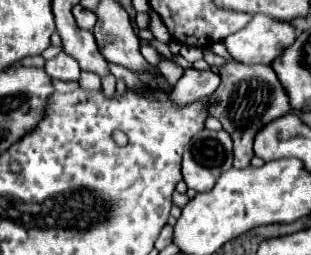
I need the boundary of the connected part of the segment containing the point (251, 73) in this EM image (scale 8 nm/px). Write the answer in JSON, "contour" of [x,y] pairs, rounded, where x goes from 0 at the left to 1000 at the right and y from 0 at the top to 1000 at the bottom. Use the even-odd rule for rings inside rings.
{"contour":[[[727,239],[727,255],[714,255],[701,271],[707,286],[707,341],[669,380],[669,451],[695,459],[720,514],[740,522],[746,553],[752,553],[752,655],[759,663],[785,663],[804,647],[804,624],[817,616],[810,592],[810,561],[823,522],[868,475],[920,451],[939,420],[926,396],[926,373],[907,341],[907,325],[894,318],[881,271],[868,255],[810,255],[810,263],[785,263],[759,239]]]}

